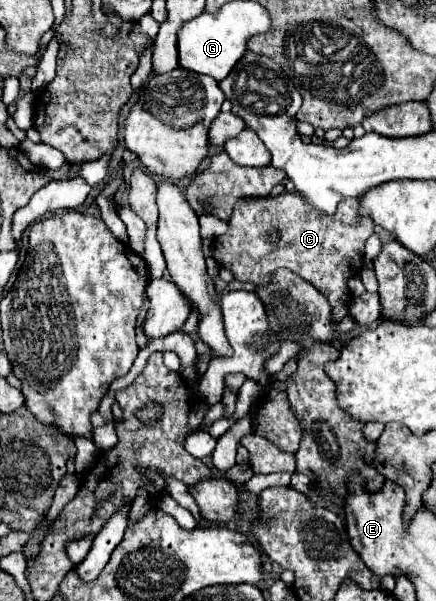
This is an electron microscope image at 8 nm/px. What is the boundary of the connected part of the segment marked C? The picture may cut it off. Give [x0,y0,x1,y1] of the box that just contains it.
[214,190,374,322]

